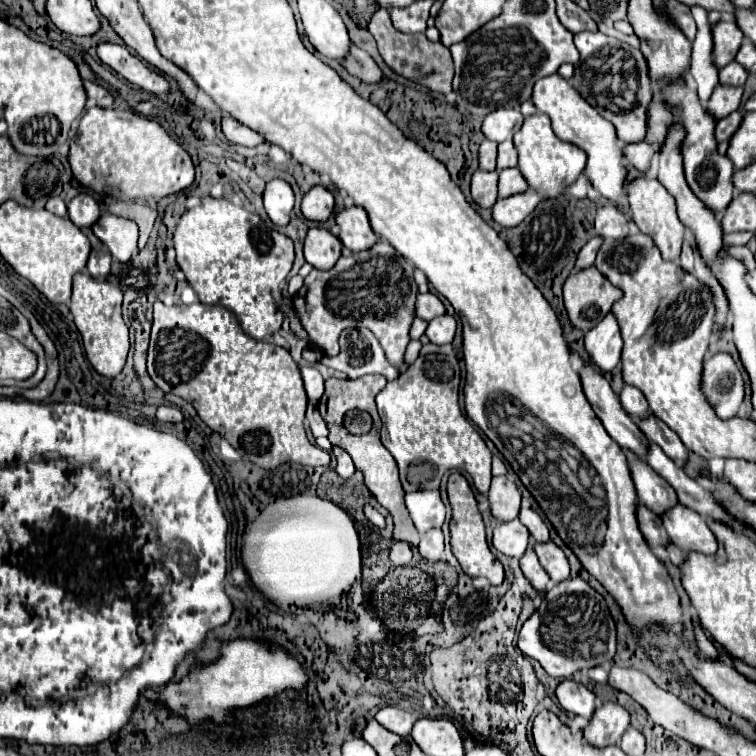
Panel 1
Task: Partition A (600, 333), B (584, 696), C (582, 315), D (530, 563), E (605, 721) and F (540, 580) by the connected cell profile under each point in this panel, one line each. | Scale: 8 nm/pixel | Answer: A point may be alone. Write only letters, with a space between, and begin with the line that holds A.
A
B
C
D F
E

